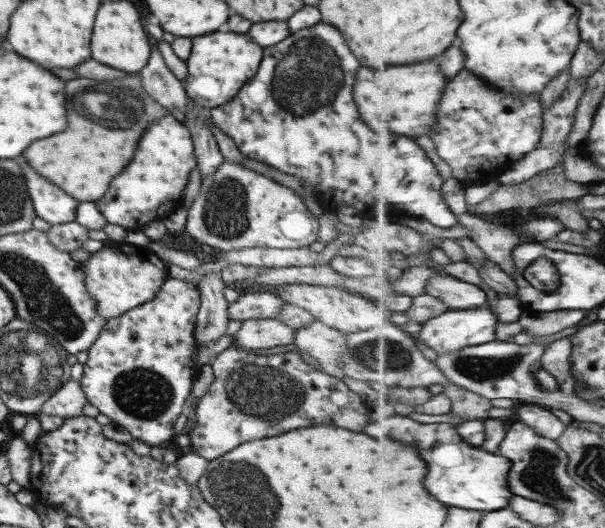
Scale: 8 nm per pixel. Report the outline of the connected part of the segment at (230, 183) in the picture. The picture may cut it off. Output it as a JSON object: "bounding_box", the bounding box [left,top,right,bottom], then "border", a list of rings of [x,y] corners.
{"bounding_box":[186,159,318,252],"border":[[[225,159],[200,180],[199,191],[186,210],[186,232],[195,241],[221,252],[247,247],[302,248],[318,236],[318,218],[307,211],[293,191],[257,175],[257,168],[250,170]]]}

